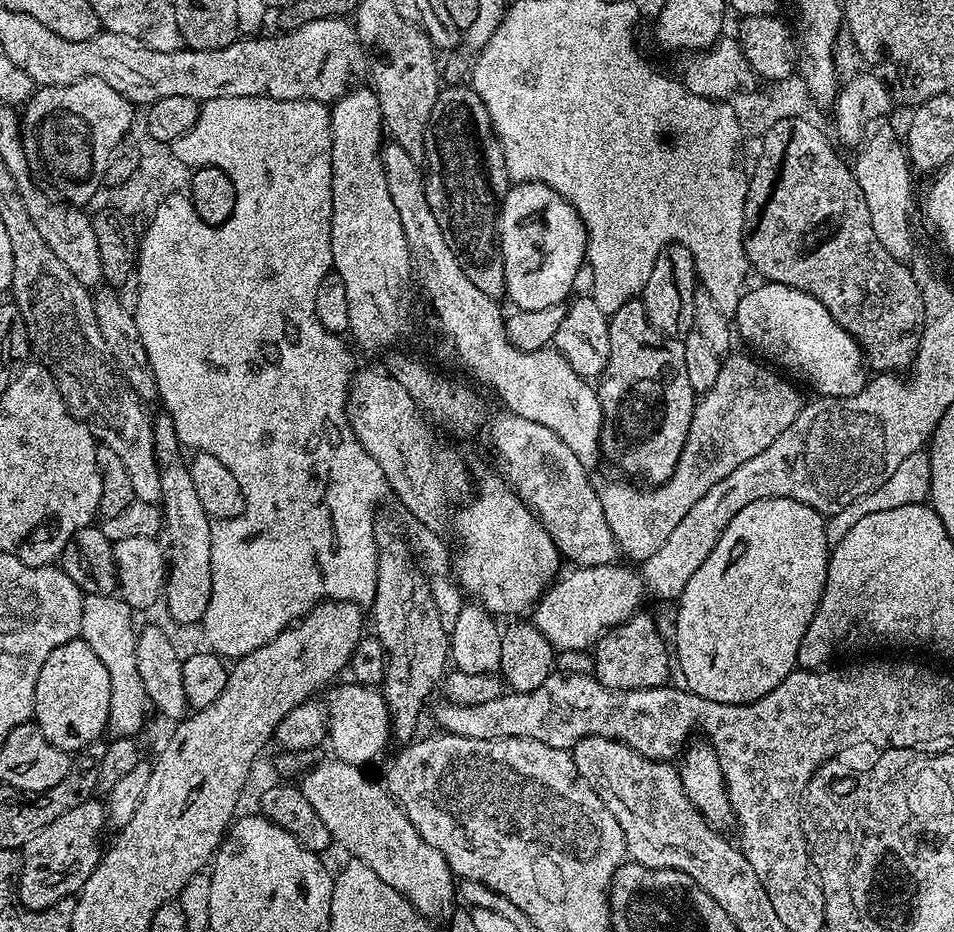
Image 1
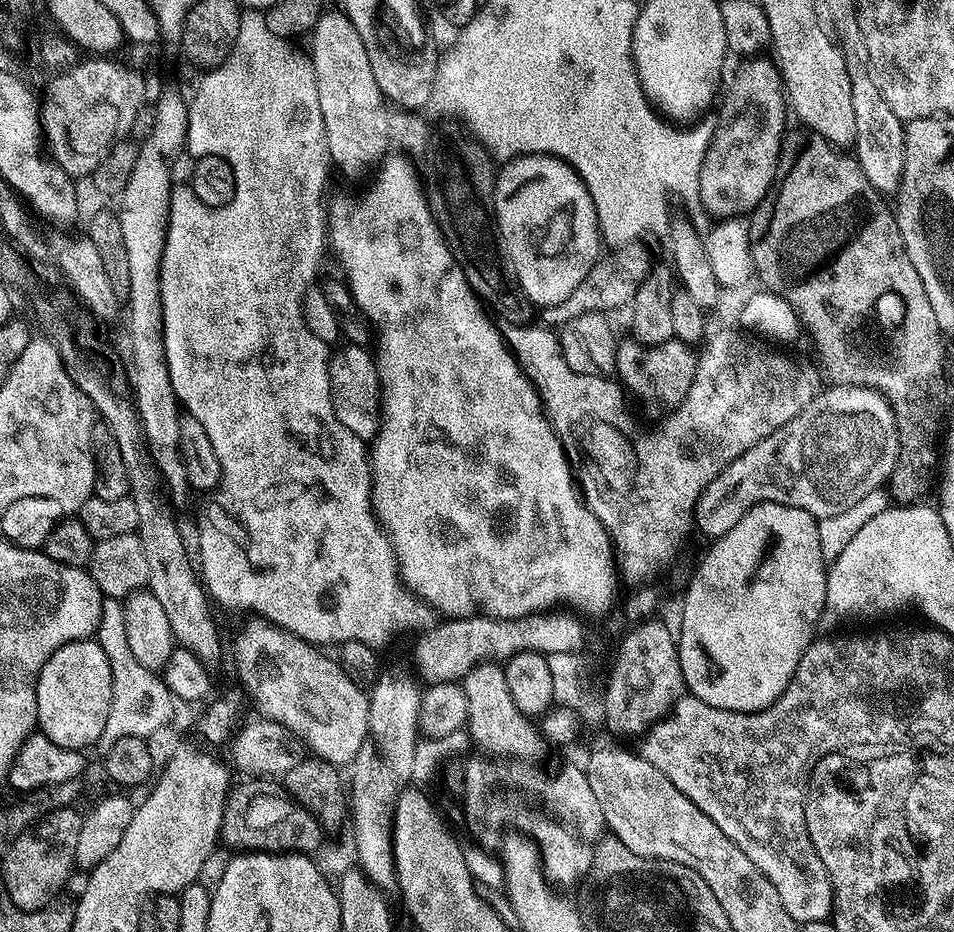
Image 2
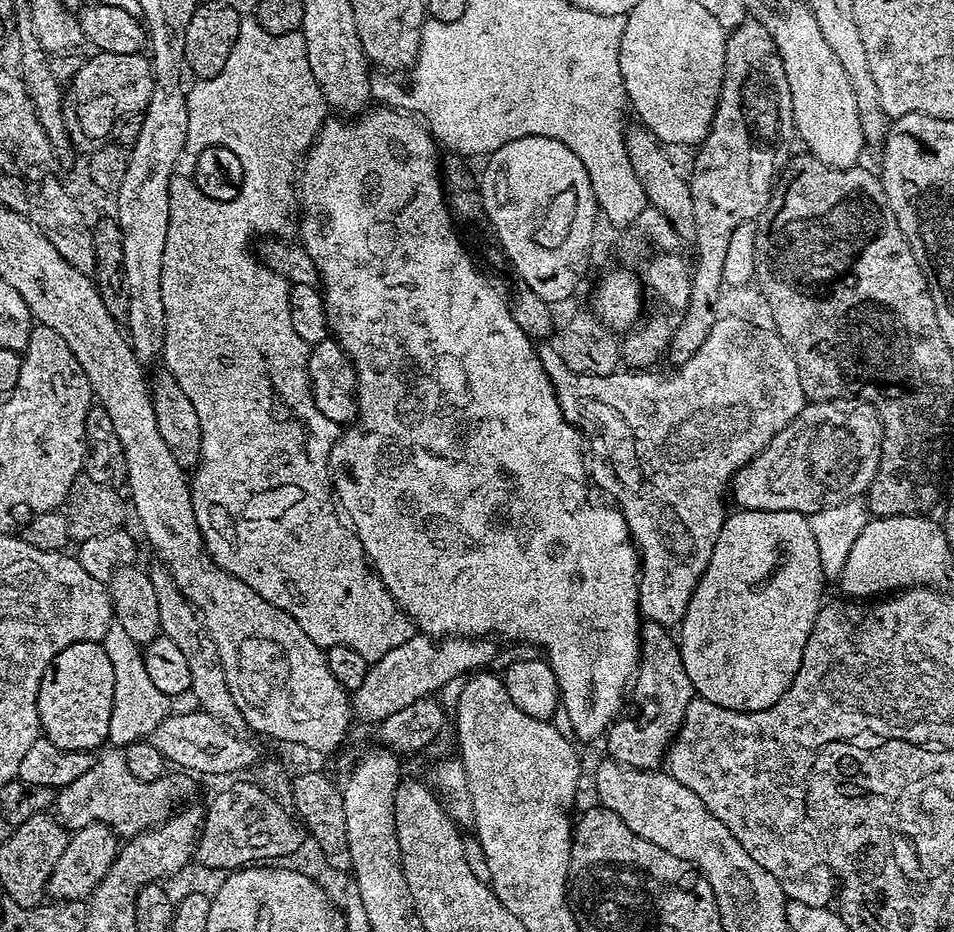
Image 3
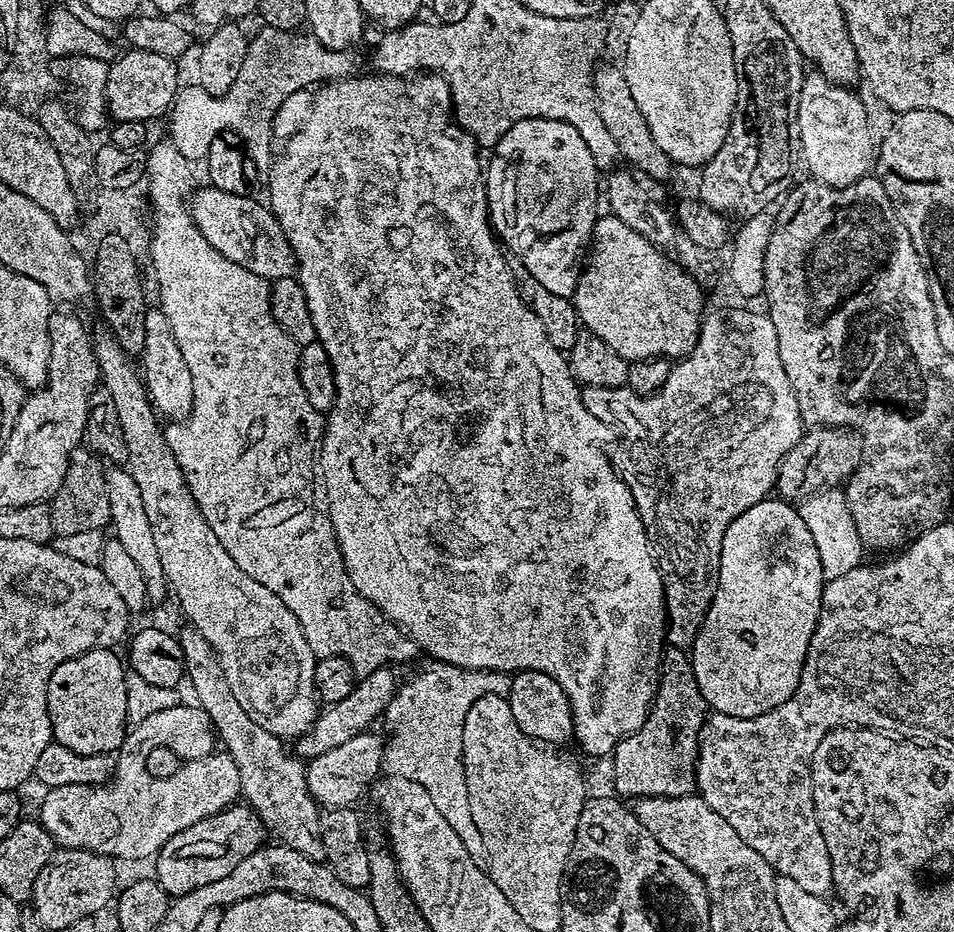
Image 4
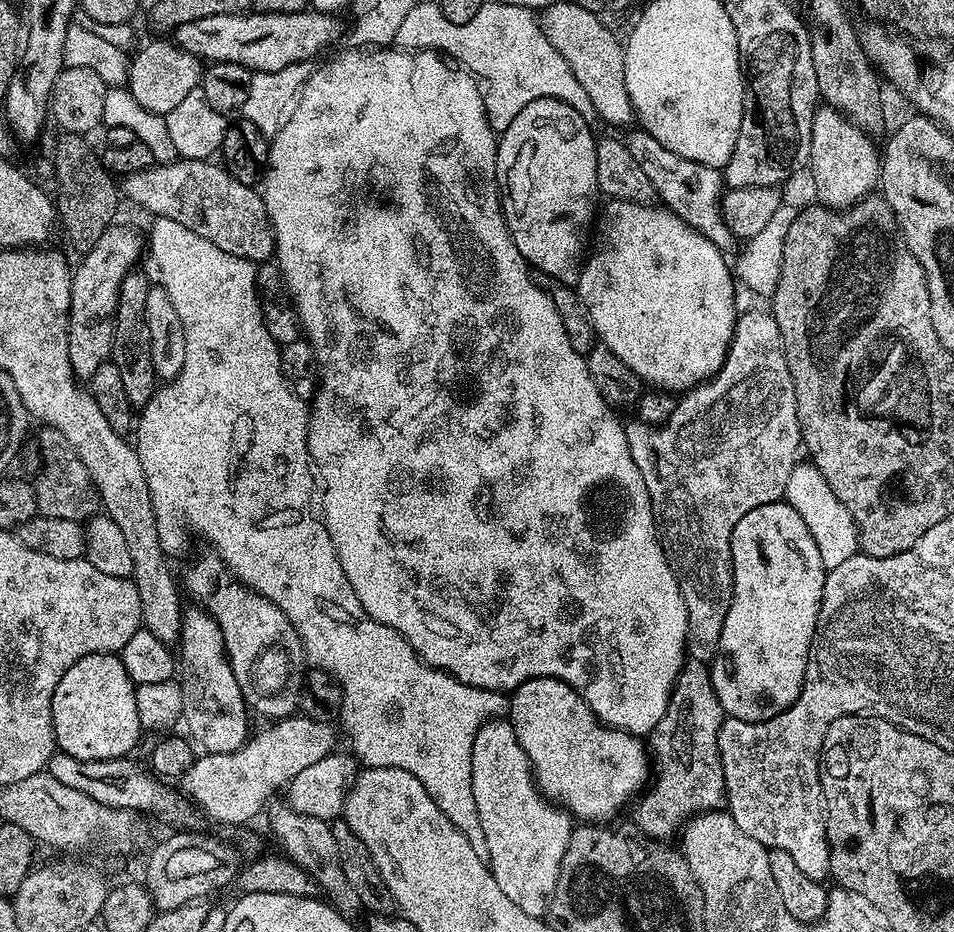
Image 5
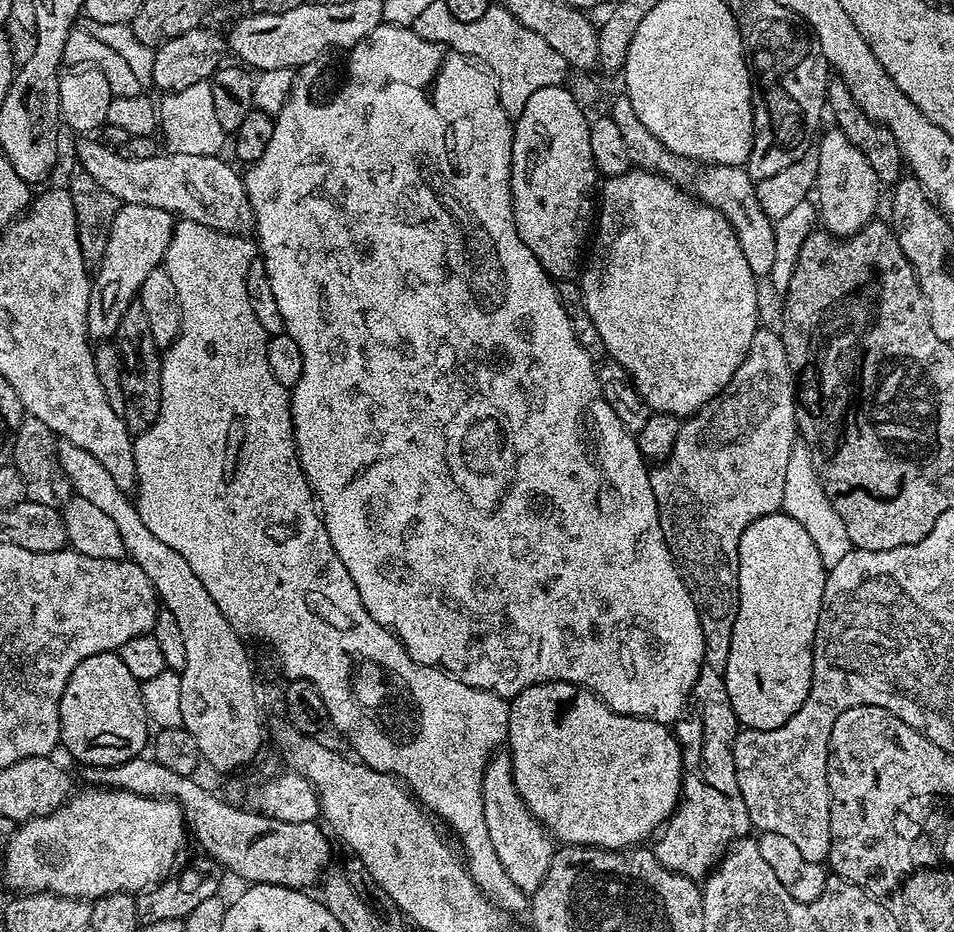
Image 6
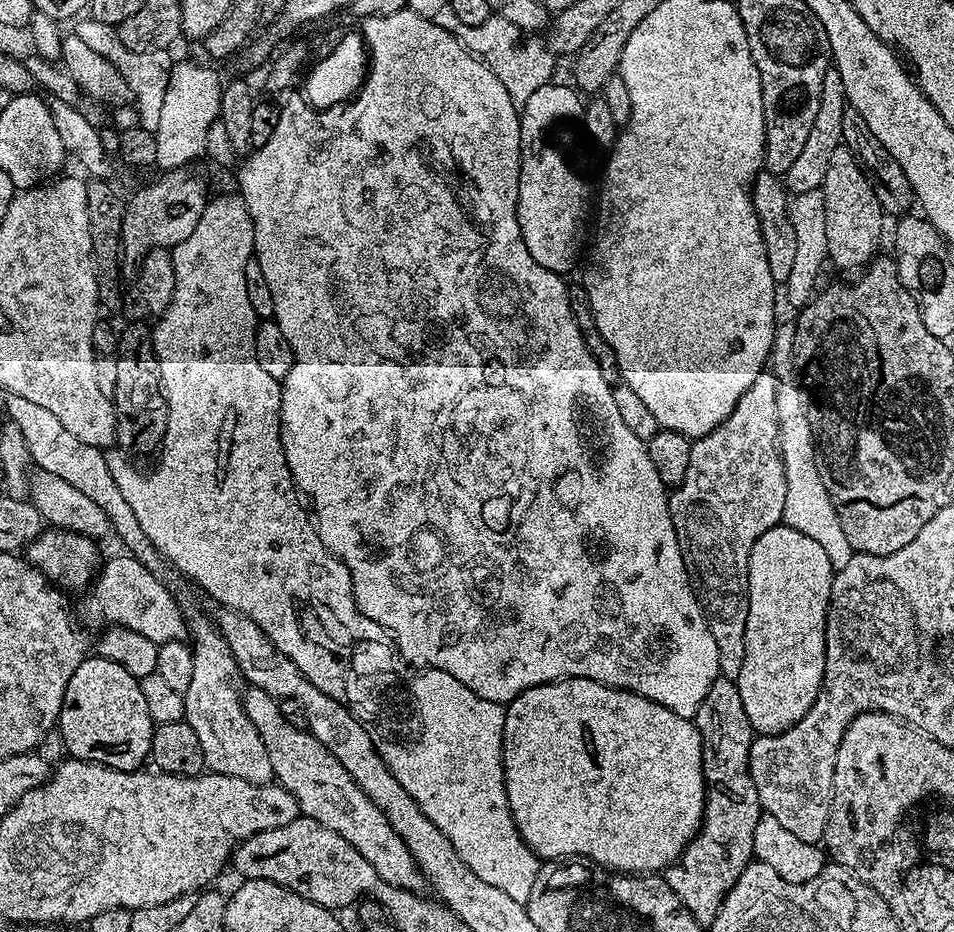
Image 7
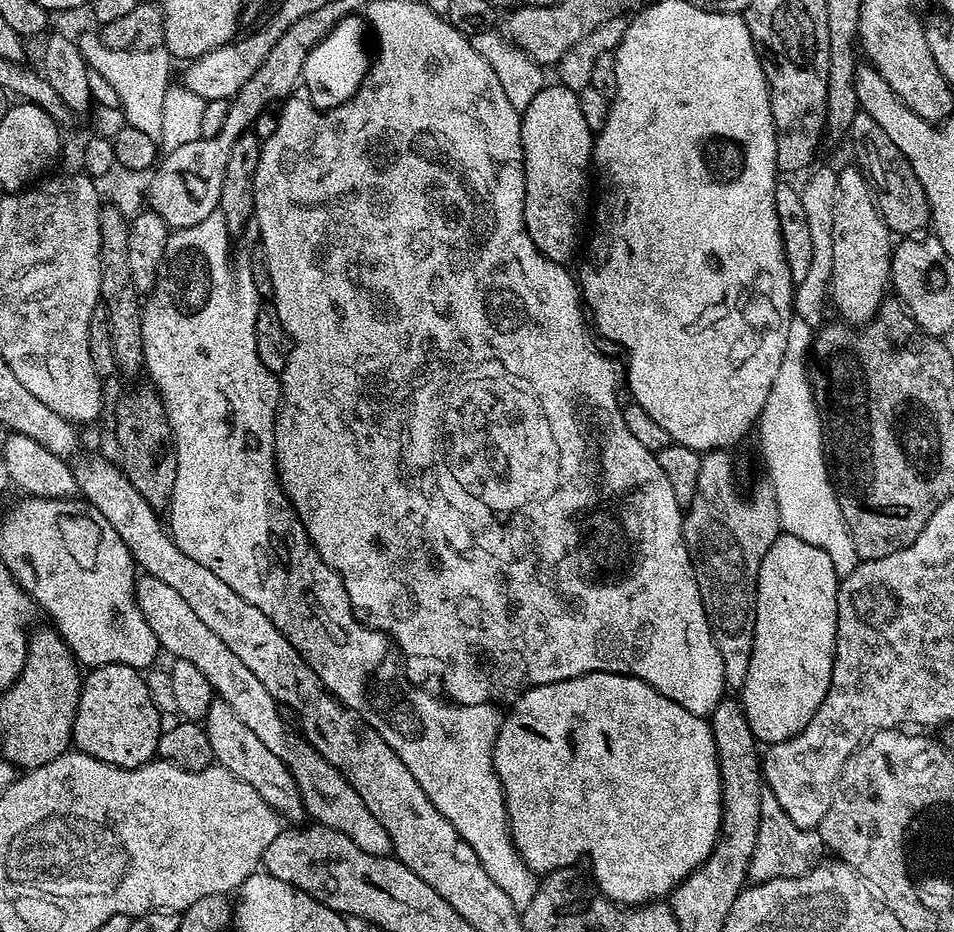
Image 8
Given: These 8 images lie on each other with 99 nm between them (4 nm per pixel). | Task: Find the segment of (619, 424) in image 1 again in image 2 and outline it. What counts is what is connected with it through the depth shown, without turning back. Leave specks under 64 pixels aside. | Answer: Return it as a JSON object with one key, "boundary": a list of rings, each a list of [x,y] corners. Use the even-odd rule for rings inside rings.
{"boundary":[[[677,338],[651,346],[645,346],[639,339],[631,339],[621,339],[616,346],[615,375],[619,383],[640,400],[653,400],[656,404],[668,404],[667,406],[679,404],[696,373],[697,353]]]}

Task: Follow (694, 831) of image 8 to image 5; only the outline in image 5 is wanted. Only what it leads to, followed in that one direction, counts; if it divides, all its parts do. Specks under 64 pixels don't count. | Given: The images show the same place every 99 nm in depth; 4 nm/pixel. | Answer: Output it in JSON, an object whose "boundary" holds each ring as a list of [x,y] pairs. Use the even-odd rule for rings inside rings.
{"boundary":[[[535,676],[533,680],[522,682],[522,686],[511,693],[507,719],[530,762],[532,777],[541,794],[577,821],[593,824],[615,821],[619,817],[616,815],[624,807],[625,811],[633,803],[637,793],[649,783],[650,760],[646,755],[645,741],[630,732],[609,728],[602,723],[592,713],[588,703],[570,685],[558,678]]]}

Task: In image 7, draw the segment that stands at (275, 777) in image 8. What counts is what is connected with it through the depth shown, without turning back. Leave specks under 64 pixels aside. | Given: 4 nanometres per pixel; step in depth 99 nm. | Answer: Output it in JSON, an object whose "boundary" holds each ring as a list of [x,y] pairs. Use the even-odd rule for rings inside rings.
{"boundary":[[[189,611],[186,616],[190,629],[190,647],[194,658],[194,675],[190,678],[190,686],[184,692],[184,723],[198,734],[198,743],[202,745],[204,763],[209,769],[223,776],[242,778],[251,784],[271,784],[274,777],[270,766],[270,754],[266,754],[266,746],[250,718],[246,718],[246,710],[241,689],[236,689],[238,669],[234,662],[234,654],[230,654],[230,646],[226,646],[226,638],[222,638],[220,629],[216,627],[213,617],[203,616],[200,612]]]}

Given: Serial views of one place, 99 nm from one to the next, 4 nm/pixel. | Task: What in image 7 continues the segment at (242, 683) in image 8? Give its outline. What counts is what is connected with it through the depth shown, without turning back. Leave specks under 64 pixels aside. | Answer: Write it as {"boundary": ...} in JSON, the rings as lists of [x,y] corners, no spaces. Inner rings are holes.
{"boundary":[[[131,554],[123,555],[110,561],[107,559],[95,577],[96,604],[104,611],[107,623],[134,630],[150,638],[150,642],[158,646],[184,640],[190,632],[186,612],[185,609],[180,609],[175,594],[168,589],[169,585],[150,570],[146,570],[146,566],[142,566],[142,562],[135,560]],[[248,686],[243,689],[242,699],[246,718],[254,722],[266,746],[266,754],[270,754],[275,783],[294,794],[300,803],[301,813],[322,822],[322,826],[330,826],[334,834],[342,834],[342,838],[346,838],[346,842],[350,842],[350,846],[354,846],[354,850],[358,850],[358,854],[362,854],[362,858],[378,870],[383,880],[399,888],[419,889],[422,875],[410,850],[406,850],[406,842],[398,838],[394,826],[386,820],[386,814],[370,802],[354,778],[350,778],[342,762],[338,762],[338,758],[334,758],[334,754],[330,754],[330,750],[326,750],[326,746],[322,746],[322,742],[318,742],[311,732],[299,726],[290,726],[290,722],[282,718],[280,701],[275,696]]]}

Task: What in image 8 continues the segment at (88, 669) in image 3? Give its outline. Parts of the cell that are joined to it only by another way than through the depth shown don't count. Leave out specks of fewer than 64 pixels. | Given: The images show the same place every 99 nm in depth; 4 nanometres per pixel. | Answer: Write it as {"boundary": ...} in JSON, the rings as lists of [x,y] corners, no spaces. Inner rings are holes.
{"boundary":[[[107,664],[91,669],[83,677],[72,744],[87,756],[113,764],[116,768],[138,768],[156,756],[162,731],[160,720],[162,713],[150,698],[147,679],[130,666]]]}

